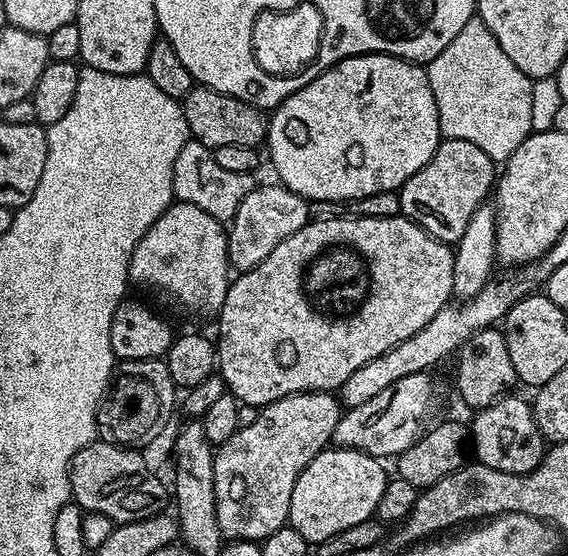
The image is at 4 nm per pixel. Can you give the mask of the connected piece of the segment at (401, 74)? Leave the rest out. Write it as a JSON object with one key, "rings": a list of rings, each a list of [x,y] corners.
{"rings":[[[354,55],[341,60],[334,67],[320,70],[316,79],[309,81],[309,85],[297,89],[297,93],[293,93],[282,105],[274,108],[272,115],[275,116],[270,116],[267,125],[265,151],[267,147],[268,153],[271,154],[271,163],[279,174],[278,182],[311,203],[360,199],[382,191],[398,191],[405,181],[409,181],[409,177],[413,177],[413,173],[417,173],[417,169],[421,169],[431,160],[441,142],[437,102],[430,89],[426,70],[420,64],[408,63],[396,55]]]}

